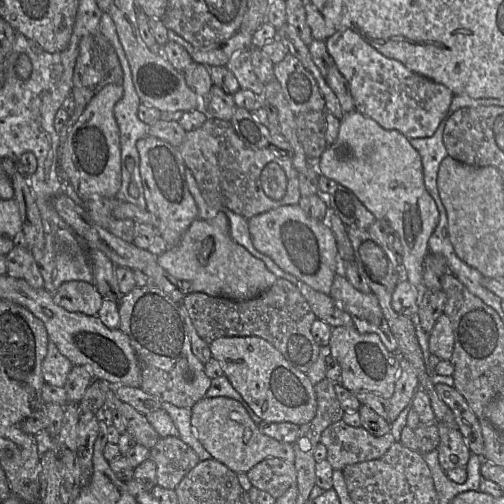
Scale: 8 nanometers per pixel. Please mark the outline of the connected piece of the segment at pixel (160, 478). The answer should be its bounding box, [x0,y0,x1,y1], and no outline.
[150,437,200,490]

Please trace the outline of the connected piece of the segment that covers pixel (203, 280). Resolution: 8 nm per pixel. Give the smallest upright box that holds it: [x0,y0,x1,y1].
[157,212,277,301]

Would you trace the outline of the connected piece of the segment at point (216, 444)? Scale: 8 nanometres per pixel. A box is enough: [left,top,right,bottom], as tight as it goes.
[191,397,294,473]

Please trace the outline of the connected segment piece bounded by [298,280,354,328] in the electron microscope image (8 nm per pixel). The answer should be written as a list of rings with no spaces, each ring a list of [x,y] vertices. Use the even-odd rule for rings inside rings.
[[[298,280],[298,290],[310,305],[316,319],[327,323],[332,328],[354,326],[351,316],[342,310],[329,295],[314,290],[301,280]]]

